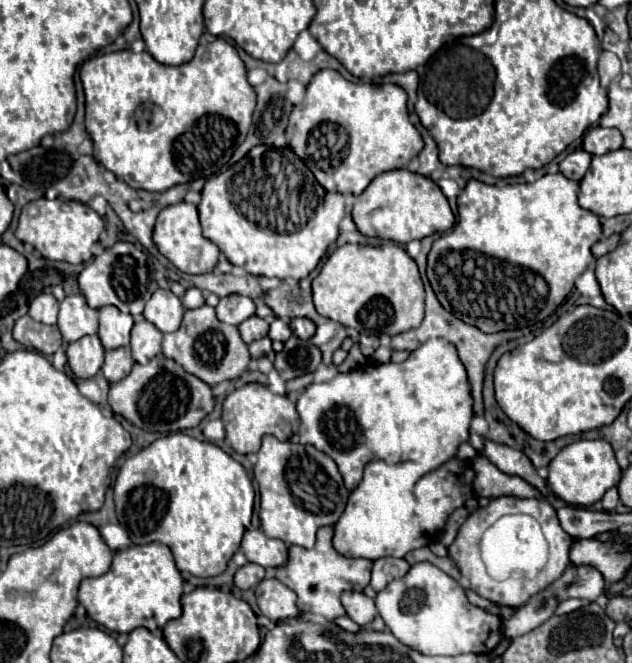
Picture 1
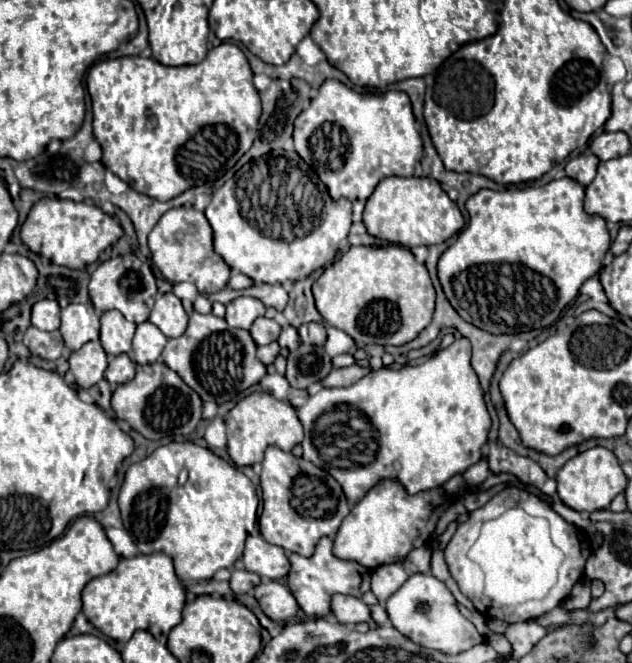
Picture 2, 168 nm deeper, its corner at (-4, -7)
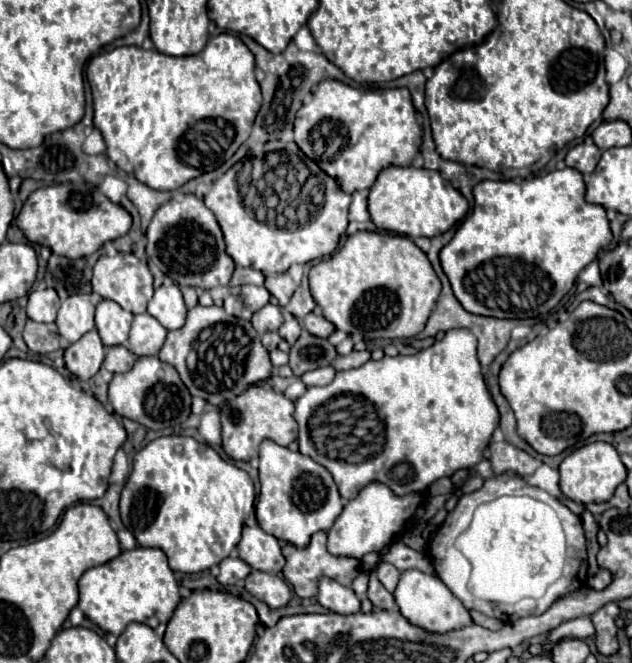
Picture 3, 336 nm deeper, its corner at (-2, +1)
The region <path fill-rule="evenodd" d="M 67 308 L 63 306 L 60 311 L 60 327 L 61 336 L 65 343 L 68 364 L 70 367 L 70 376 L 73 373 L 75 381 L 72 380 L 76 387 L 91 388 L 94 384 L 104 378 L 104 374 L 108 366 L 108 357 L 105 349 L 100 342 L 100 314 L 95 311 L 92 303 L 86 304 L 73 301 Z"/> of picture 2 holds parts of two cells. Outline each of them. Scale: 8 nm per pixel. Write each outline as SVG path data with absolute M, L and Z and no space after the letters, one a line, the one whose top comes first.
M73 301L67 308L60 311L61 336L65 350L79 350L86 342L100 341L100 314L95 311L92 303L86 304Z
M100 341L86 342L79 350L67 354L70 376L73 373L76 387L91 388L104 378L108 357Z

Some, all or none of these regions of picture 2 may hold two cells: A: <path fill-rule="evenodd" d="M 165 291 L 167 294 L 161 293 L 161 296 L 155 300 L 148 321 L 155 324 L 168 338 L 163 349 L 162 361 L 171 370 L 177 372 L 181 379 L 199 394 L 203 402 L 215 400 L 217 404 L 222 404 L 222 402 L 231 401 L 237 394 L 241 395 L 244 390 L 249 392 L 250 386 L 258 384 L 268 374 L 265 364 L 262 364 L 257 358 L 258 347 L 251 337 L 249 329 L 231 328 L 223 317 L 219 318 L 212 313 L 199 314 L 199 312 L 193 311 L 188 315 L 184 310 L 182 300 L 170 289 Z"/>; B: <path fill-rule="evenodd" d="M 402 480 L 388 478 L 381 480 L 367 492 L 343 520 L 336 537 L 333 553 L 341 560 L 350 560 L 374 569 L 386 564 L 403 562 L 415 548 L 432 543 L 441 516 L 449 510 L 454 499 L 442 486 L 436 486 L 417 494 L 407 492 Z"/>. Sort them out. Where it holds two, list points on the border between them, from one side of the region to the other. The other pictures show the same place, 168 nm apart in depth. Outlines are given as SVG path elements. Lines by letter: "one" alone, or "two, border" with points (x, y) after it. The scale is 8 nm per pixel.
A: two, border (188, 315), (187, 325), (182, 334), (168, 339)
B: one

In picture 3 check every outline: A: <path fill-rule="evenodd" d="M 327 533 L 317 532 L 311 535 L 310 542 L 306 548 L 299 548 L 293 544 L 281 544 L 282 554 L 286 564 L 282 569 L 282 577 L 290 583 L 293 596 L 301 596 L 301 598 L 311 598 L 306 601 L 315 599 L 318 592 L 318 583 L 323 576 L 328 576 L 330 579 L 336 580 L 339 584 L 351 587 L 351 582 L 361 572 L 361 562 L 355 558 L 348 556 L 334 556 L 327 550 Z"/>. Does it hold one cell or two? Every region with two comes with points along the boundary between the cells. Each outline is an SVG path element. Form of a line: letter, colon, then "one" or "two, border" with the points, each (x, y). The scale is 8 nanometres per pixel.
A: one

